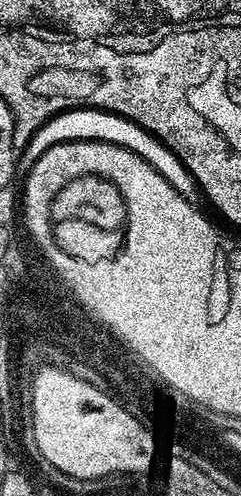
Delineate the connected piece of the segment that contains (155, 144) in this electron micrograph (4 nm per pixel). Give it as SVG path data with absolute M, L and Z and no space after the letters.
M72 107L61 110L34 134L26 148L19 152L16 162L17 172L28 173L46 150L51 146L60 145L64 141L100 141L109 145L122 146L124 149L130 150L132 154L138 155L144 162L150 163L188 202L192 204L199 202L199 185L190 175L189 169L177 159L173 152L157 140L152 133L148 133L141 128L140 125L134 124L116 113L106 112L104 109Z

